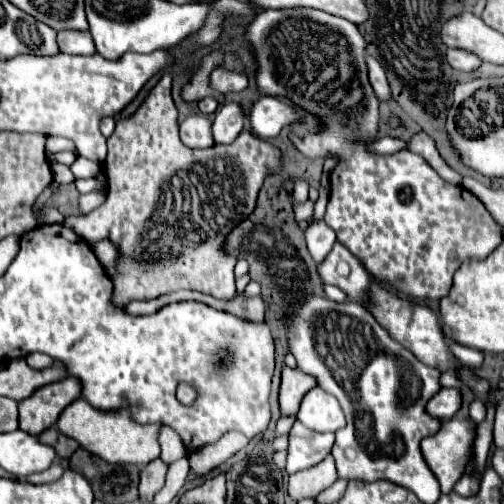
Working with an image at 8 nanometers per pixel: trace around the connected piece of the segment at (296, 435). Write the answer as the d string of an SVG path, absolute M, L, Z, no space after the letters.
M297 419L289 431L289 451L287 451L287 473L297 473L309 469L323 461L335 443L333 433L317 433L301 425Z

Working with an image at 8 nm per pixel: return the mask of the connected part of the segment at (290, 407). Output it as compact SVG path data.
M283 367L281 385L279 385L279 409L281 415L295 415L303 395L315 387L315 379L311 375L301 373L299 369Z

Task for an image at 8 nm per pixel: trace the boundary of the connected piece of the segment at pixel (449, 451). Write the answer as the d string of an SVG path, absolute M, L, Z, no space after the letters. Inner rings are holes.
M469 419L445 421L435 435L421 441L421 453L427 467L441 485L441 493L451 493L457 479L463 475L465 461L475 441L475 423Z

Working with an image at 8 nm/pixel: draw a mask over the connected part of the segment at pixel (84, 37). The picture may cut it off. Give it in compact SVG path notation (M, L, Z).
M59 31L57 43L61 53L69 55L93 55L95 45L93 37L89 37L89 31Z

